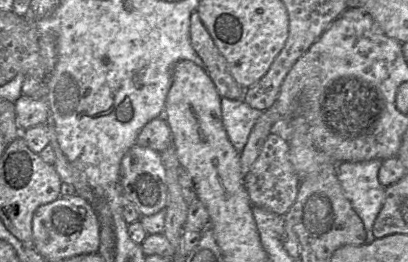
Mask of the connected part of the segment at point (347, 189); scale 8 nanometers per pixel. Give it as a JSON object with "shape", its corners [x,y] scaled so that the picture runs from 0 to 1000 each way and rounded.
{"shape":[[[912,607],[826,626],[826,672],[843,744],[892,855],[895,931],[909,931],[922,912],[914,863],[944,760],[946,718],[926,687],[939,615]]]}

